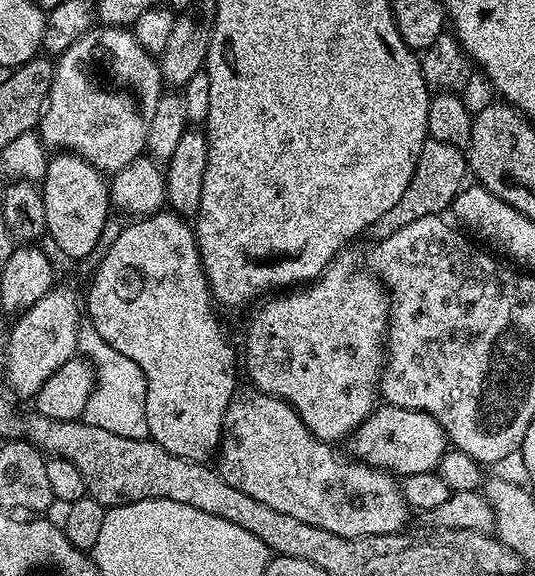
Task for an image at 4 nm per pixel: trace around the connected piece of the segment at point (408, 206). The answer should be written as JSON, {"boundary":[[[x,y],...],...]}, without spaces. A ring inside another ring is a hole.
{"boundary":[[[428,139],[413,171],[413,179],[409,179],[409,187],[405,187],[405,195],[401,195],[395,206],[385,211],[385,215],[381,215],[381,219],[371,225],[370,236],[382,239],[393,235],[393,231],[401,231],[401,227],[409,227],[409,223],[417,223],[417,219],[446,214],[446,209],[448,212],[454,206],[455,196],[464,188],[468,177],[467,154],[464,150],[449,147],[449,143],[437,143]]]}

